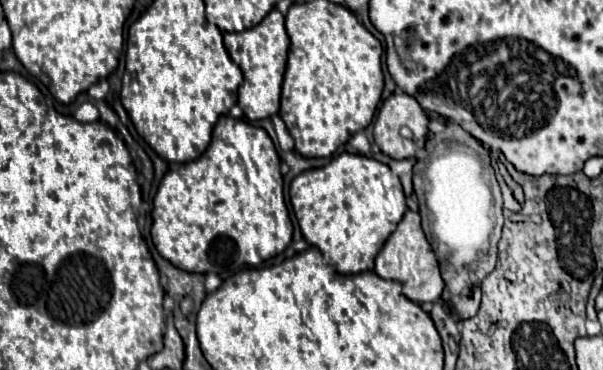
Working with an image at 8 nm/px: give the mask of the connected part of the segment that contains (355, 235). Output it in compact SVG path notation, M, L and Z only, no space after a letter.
M342 152L332 158L326 166L306 170L298 174L290 184L290 202L300 224L300 230L306 238L308 248L320 248L324 260L336 268L340 274L358 274L374 272L374 261L386 238L396 230L396 224L406 212L406 198L400 184L400 178L382 162L366 158L362 154Z

